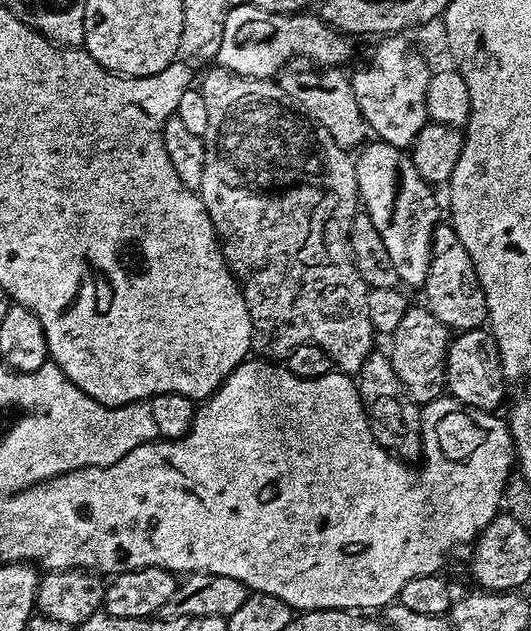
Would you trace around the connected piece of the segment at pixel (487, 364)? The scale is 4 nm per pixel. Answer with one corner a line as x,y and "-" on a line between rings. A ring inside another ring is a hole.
492,331
455,332
443,346
441,383
449,400
458,400
467,406
493,410
505,395
501,356
497,352
497,338

